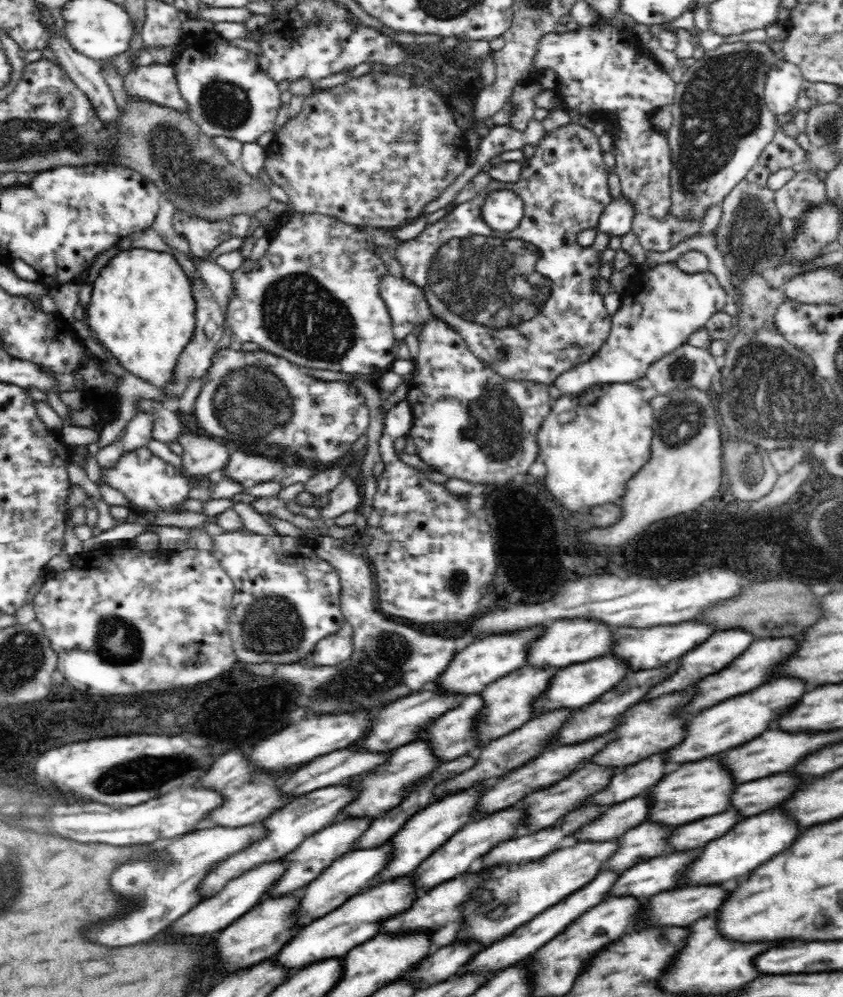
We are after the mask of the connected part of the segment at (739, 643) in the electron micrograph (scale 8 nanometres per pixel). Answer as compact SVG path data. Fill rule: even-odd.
M742 627L726 629L725 631L719 630L717 633L712 634L704 644L700 644L698 648L690 650L688 654L684 654L684 656L680 658L682 666L678 668L678 672L676 672L674 676L670 676L666 682L662 682L662 684L658 684L656 688L652 688L652 692L650 692L644 700L684 690L686 689L686 686L698 684L698 682L704 680L706 676L712 676L712 674L722 672L724 668L732 666L730 662L734 662L734 660L736 660L736 658L738 658L748 646L750 646L750 642L754 642L754 640L756 640L754 633L746 632Z

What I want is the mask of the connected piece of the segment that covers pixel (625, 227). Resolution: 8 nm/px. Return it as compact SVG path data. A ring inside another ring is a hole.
M622 193L604 208L598 229L611 236L624 236L632 233L632 222L634 222L634 203L626 199Z

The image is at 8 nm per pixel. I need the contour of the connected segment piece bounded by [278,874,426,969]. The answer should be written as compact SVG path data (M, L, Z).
M409 874L398 879L378 883L372 888L352 896L338 910L329 912L326 916L319 917L305 925L304 928L299 929L294 938L288 941L282 953L278 954L278 962L288 966L288 968L300 969L304 967L304 964L312 964L314 960L346 957L355 946L365 944L374 936L382 933L382 926L390 918L396 918L404 912L412 910L414 902L426 893L416 890L414 885L415 880L412 880L412 876Z

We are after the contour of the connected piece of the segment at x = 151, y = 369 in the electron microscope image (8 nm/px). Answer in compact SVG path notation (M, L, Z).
M144 250L124 251L124 254L120 254L118 258L113 258L101 271L100 278L96 279L96 284L93 286L92 304L88 306L88 318L90 318L90 321L86 322L87 326L90 327L93 338L97 342L97 347L104 347L104 349L112 353L112 357L120 363L122 368L128 370L130 374L133 374L139 380L165 392L175 384L177 380L176 375L174 375L176 374L176 366L180 363L180 358L183 356L186 348L193 342L197 330L196 297L194 297L194 289L192 289L192 283L190 283L186 271L182 269L176 259L170 258L170 255L158 254L158 252L144 252Z

